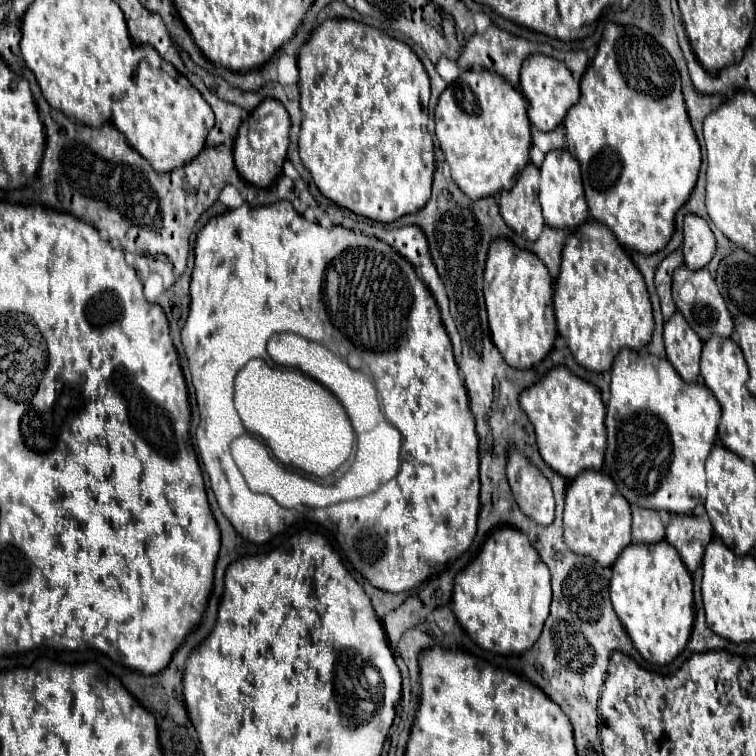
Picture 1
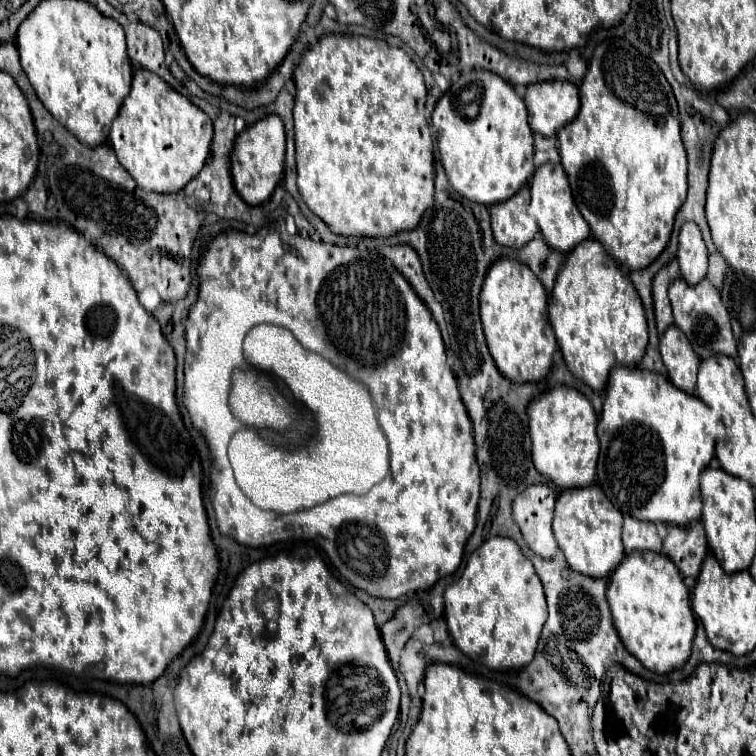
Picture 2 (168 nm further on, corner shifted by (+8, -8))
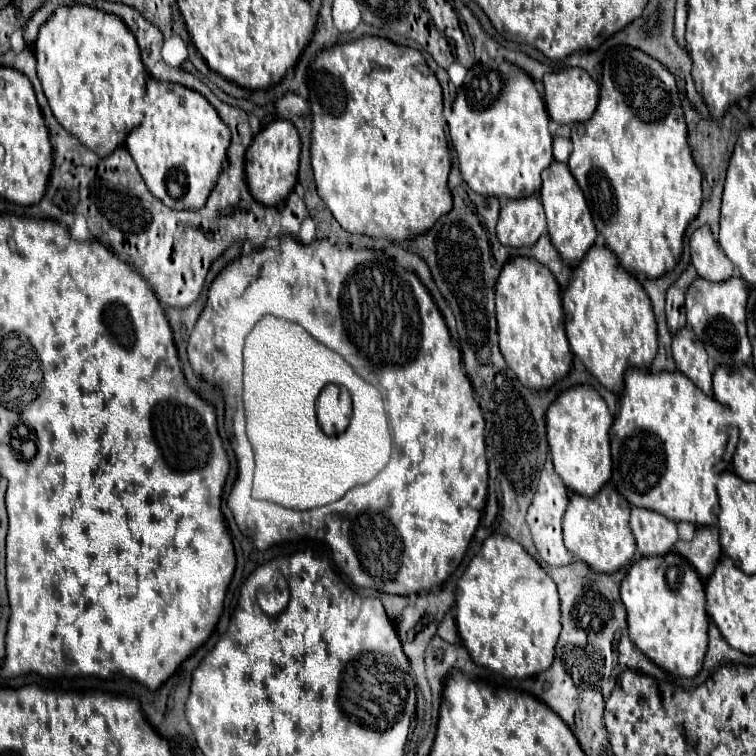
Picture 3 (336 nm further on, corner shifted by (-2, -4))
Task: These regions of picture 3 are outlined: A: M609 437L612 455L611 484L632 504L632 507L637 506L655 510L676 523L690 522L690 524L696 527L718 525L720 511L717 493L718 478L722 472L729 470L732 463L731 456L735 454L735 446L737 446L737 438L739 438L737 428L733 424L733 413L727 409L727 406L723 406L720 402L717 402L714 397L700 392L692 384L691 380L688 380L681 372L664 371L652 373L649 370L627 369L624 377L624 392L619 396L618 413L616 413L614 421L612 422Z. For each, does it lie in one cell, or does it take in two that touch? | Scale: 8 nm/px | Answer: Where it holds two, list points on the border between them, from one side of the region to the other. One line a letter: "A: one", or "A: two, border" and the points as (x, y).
A: one

